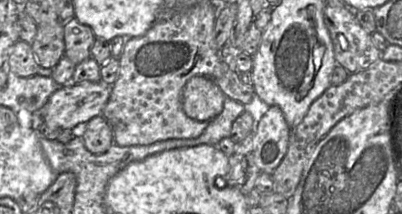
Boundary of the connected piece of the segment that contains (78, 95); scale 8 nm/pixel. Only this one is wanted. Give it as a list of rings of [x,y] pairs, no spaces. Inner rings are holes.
[[[102,81],[67,83],[59,87],[41,109],[43,122],[50,129],[73,129],[101,115],[112,85]]]

